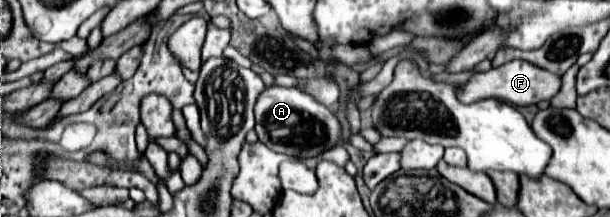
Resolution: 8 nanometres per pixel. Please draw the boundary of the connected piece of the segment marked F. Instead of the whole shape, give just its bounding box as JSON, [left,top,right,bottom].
[456,61,560,107]

